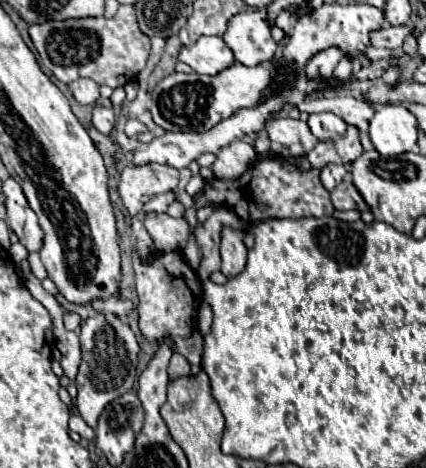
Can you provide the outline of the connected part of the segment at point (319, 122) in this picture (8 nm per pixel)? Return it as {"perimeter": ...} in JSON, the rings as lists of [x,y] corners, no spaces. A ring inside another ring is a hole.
{"perimeter":[[[320,113],[320,115],[310,115],[308,125],[312,129],[312,133],[320,139],[320,141],[338,141],[340,137],[346,135],[346,123],[332,115],[332,113]]]}

